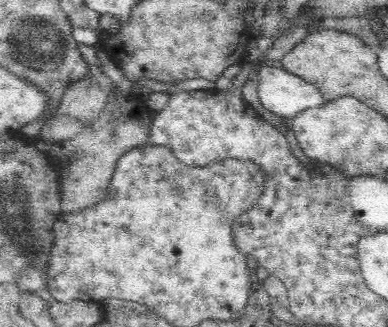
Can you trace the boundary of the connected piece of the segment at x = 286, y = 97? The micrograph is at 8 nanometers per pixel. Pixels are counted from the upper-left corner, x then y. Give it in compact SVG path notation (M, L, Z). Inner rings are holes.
M260 63L257 67L260 81L258 84L258 100L267 110L277 116L287 119L303 113L306 109L323 106L327 102L323 99L321 91L313 84L303 80L291 72L283 70L278 65Z

